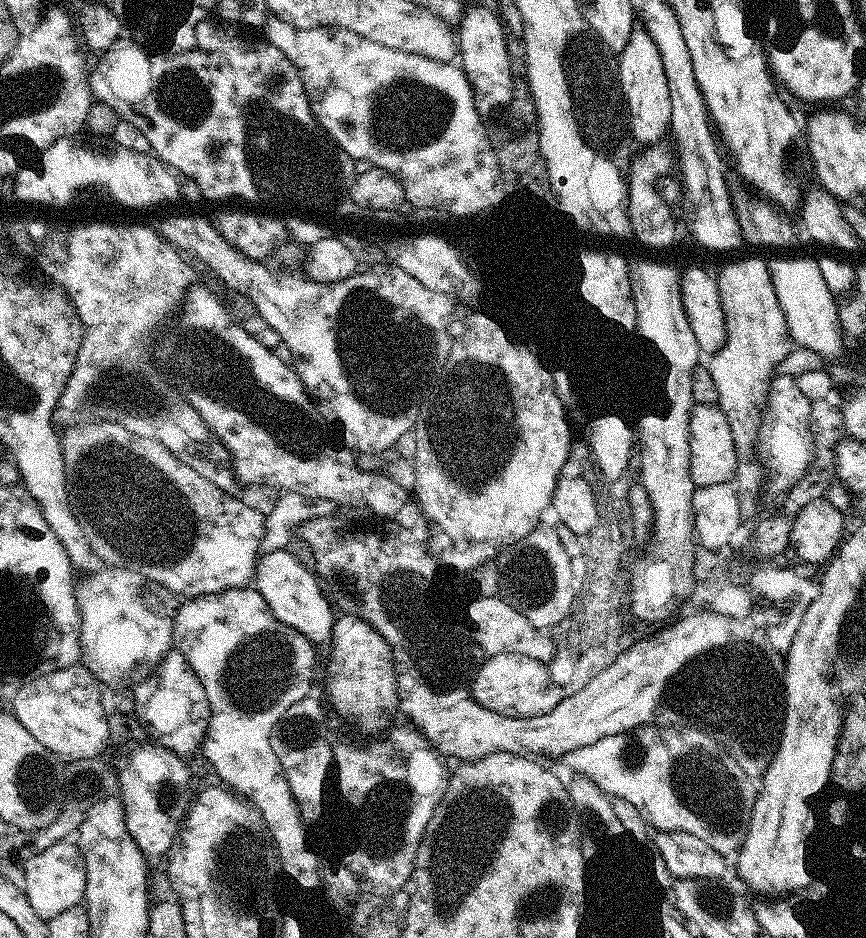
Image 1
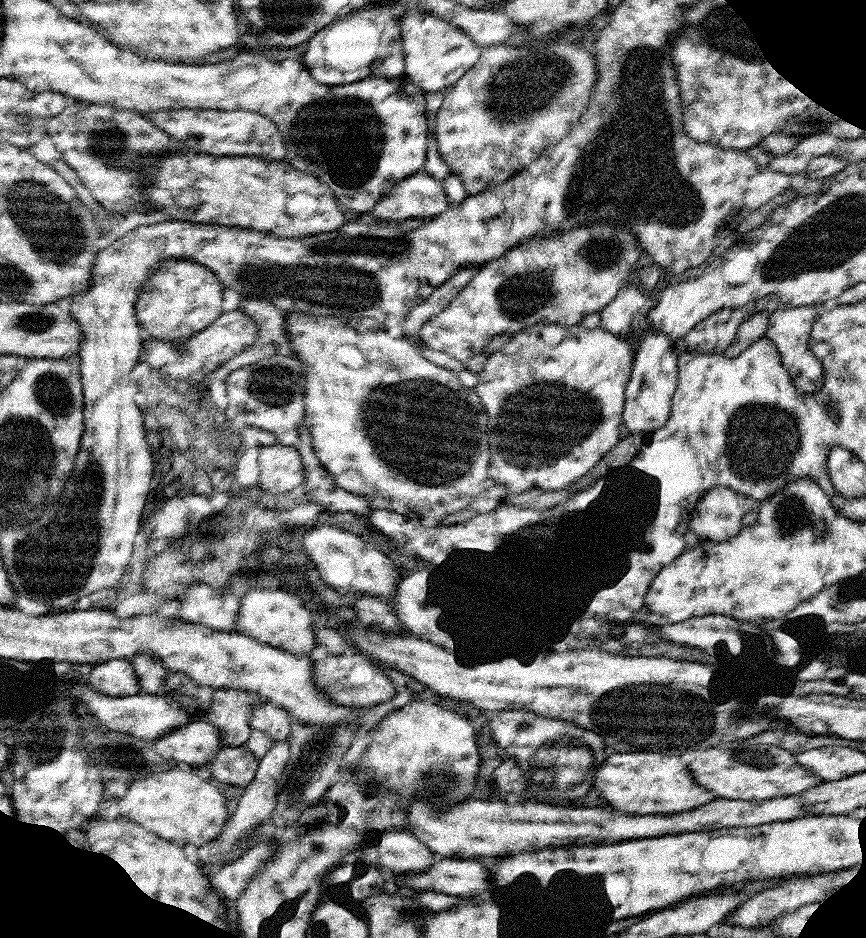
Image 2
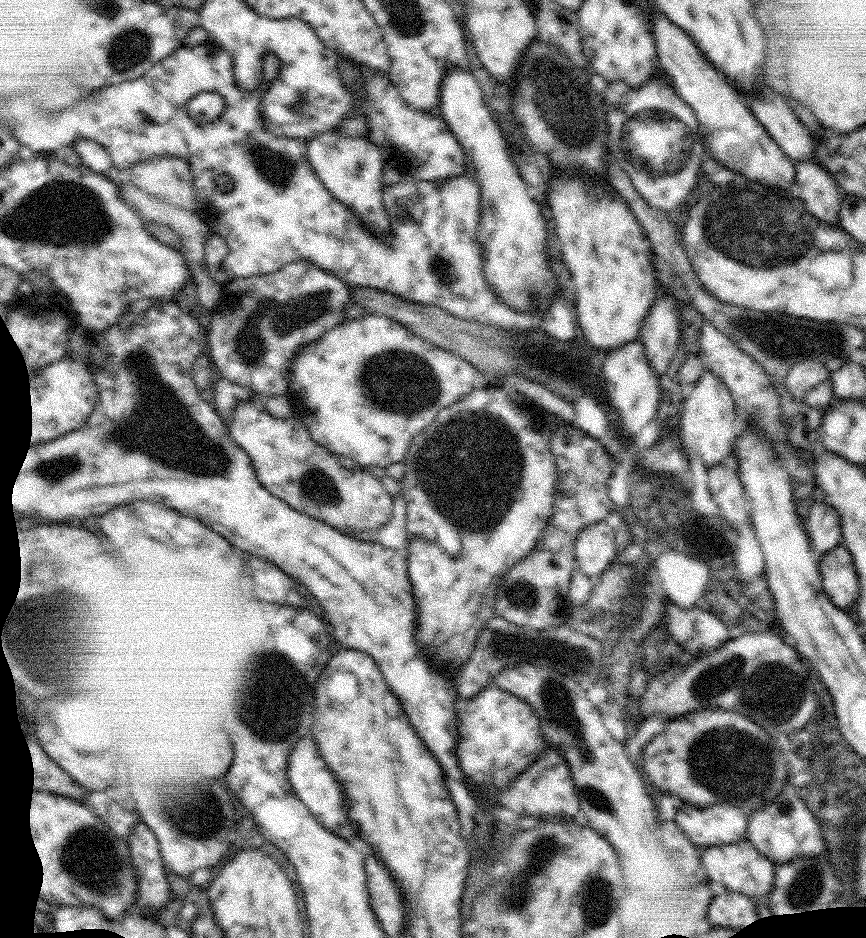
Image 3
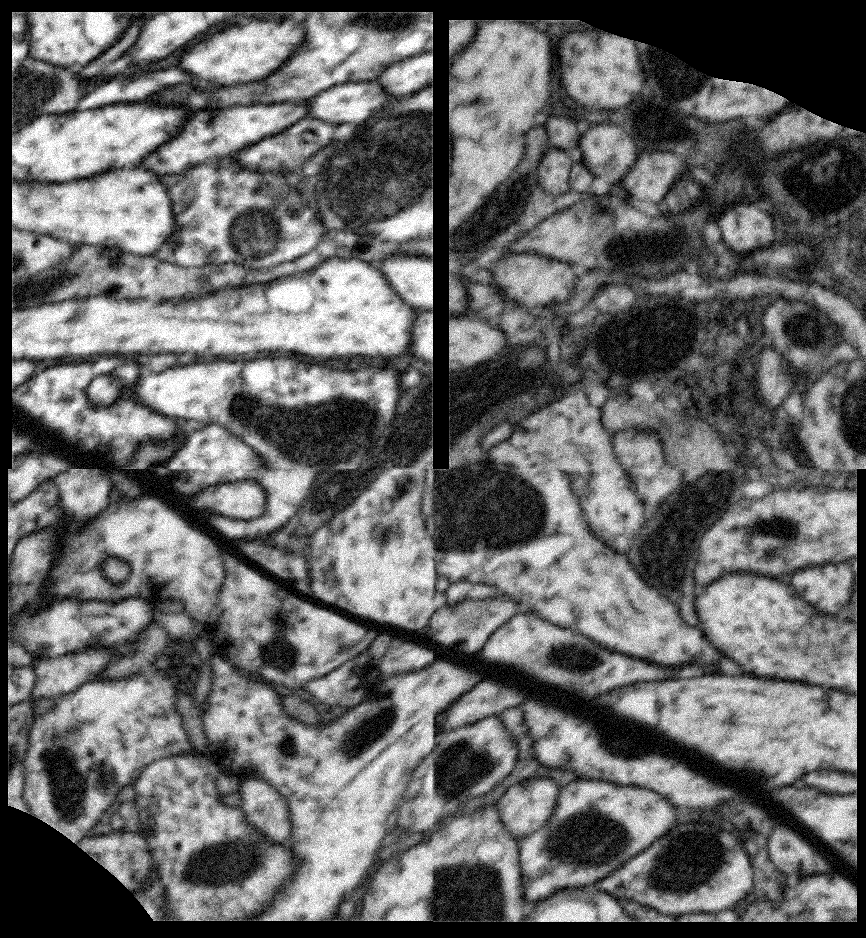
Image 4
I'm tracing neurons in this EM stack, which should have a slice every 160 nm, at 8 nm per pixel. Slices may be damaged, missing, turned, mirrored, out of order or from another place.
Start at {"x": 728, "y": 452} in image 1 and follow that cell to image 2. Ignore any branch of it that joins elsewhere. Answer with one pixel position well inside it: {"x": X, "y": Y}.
{"x": 276, "y": 618}

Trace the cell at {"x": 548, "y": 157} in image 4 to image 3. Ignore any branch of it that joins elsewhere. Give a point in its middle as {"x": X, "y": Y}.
{"x": 803, "y": 377}

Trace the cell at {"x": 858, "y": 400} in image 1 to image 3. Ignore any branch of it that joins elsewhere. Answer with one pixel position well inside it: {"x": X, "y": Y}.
{"x": 850, "y": 381}

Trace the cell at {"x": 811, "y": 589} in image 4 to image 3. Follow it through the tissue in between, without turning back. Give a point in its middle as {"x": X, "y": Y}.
{"x": 546, "y": 791}

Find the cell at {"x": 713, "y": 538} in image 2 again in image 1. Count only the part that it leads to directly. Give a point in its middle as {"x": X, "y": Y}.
{"x": 376, "y": 189}

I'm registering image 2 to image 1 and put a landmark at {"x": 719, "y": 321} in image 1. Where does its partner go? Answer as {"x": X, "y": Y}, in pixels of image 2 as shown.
{"x": 360, "y": 682}

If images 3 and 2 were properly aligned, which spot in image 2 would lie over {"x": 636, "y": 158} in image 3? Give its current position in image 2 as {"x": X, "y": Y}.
{"x": 560, "y": 740}

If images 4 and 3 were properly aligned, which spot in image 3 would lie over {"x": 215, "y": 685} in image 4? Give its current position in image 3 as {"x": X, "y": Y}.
{"x": 178, "y": 310}

